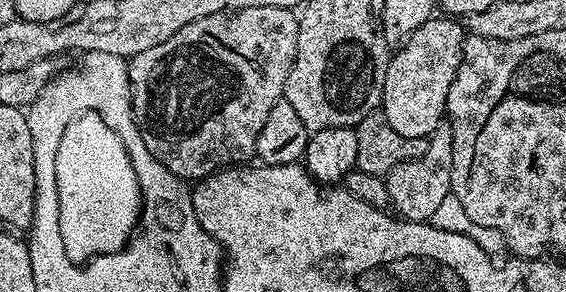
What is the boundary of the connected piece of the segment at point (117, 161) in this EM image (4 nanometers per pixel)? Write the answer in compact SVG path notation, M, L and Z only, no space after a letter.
M91 115L77 119L64 135L57 174L61 197L58 228L70 260L81 264L127 246L137 229L142 203L130 156L116 132L105 130L100 119Z

